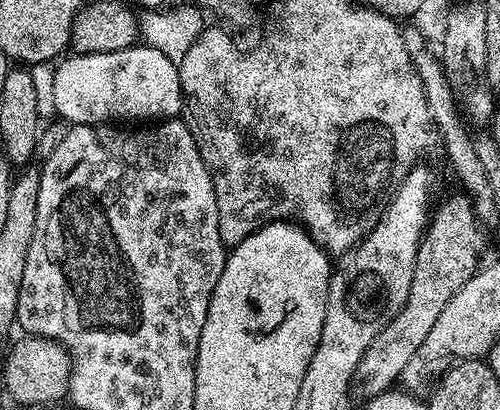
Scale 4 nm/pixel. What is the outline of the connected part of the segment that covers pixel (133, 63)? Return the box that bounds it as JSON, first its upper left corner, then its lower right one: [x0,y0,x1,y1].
[53,44,183,126]

